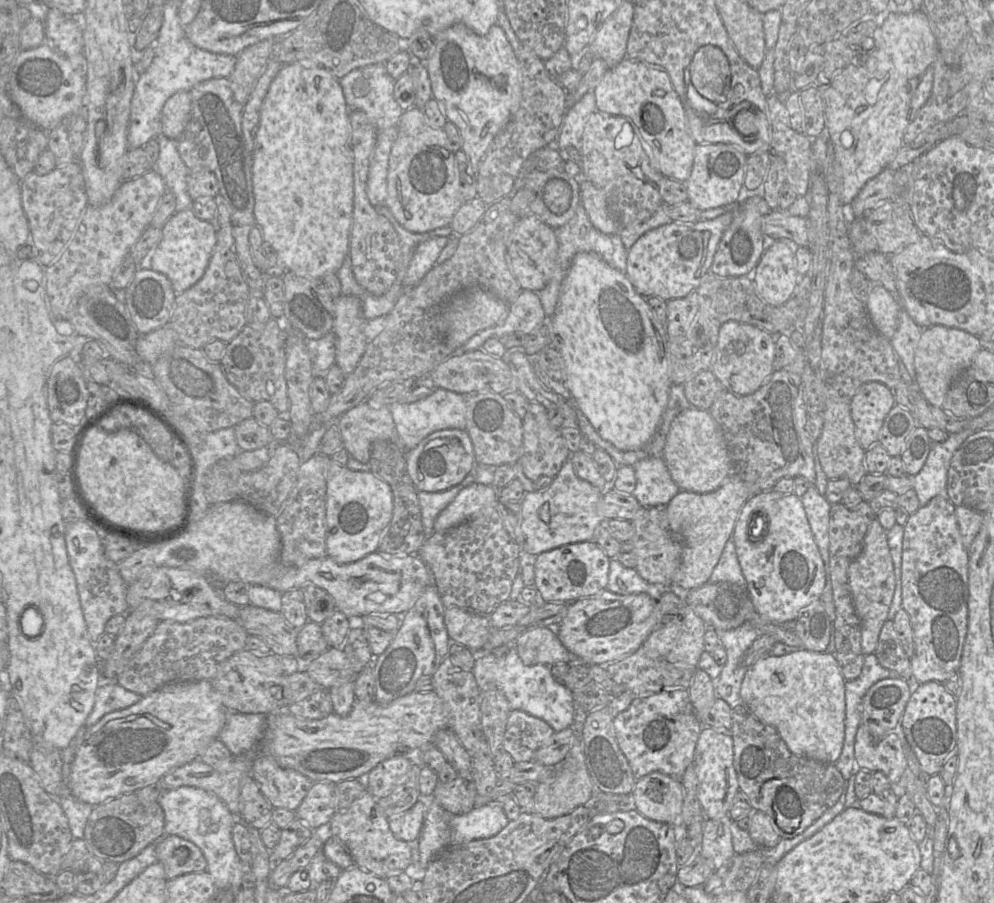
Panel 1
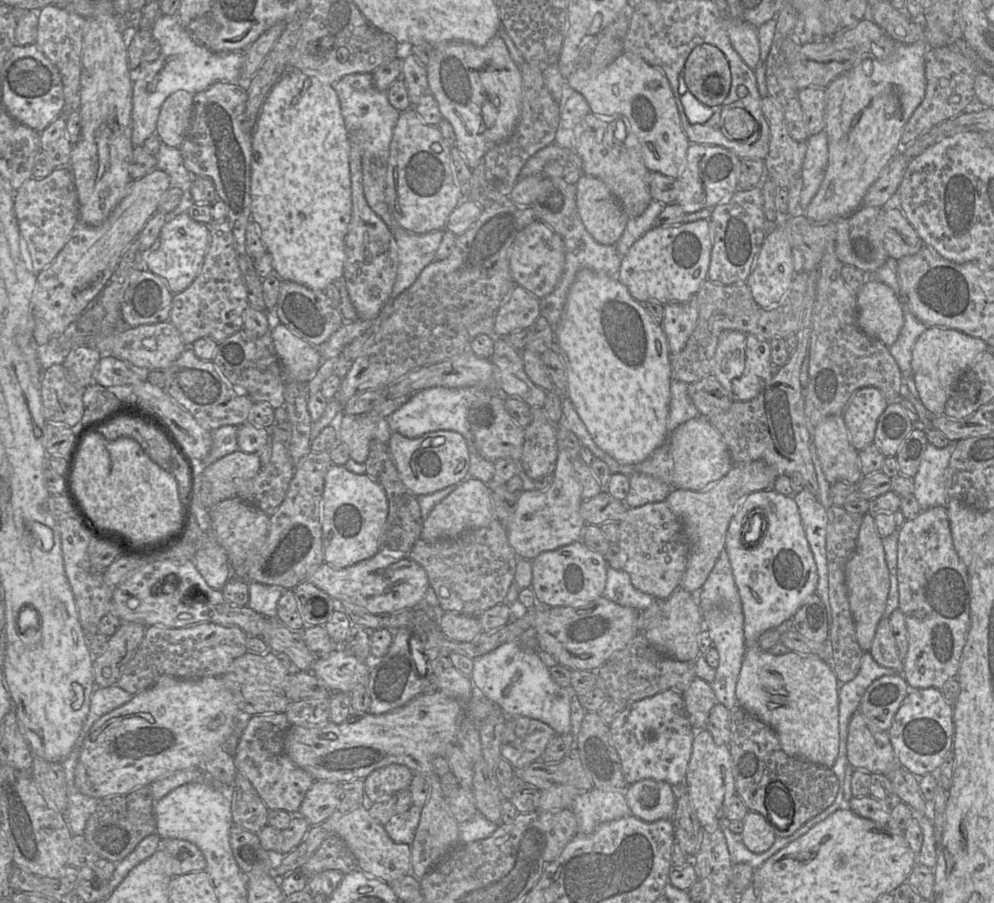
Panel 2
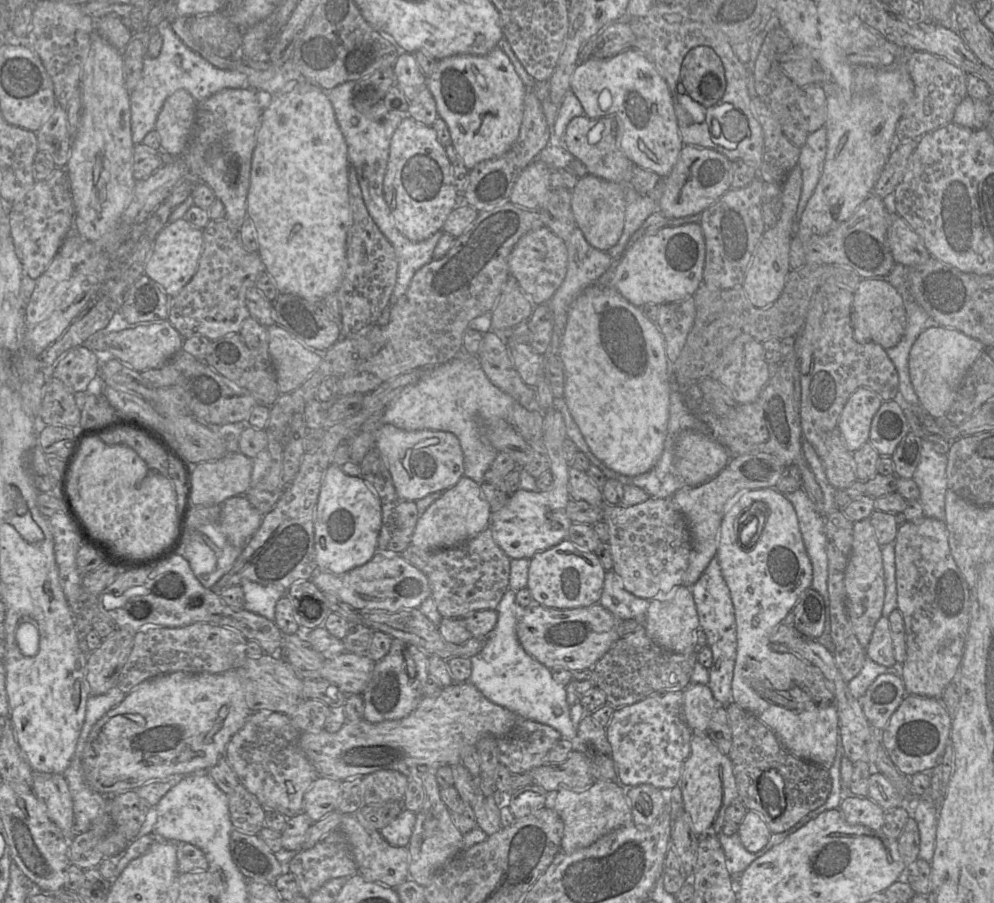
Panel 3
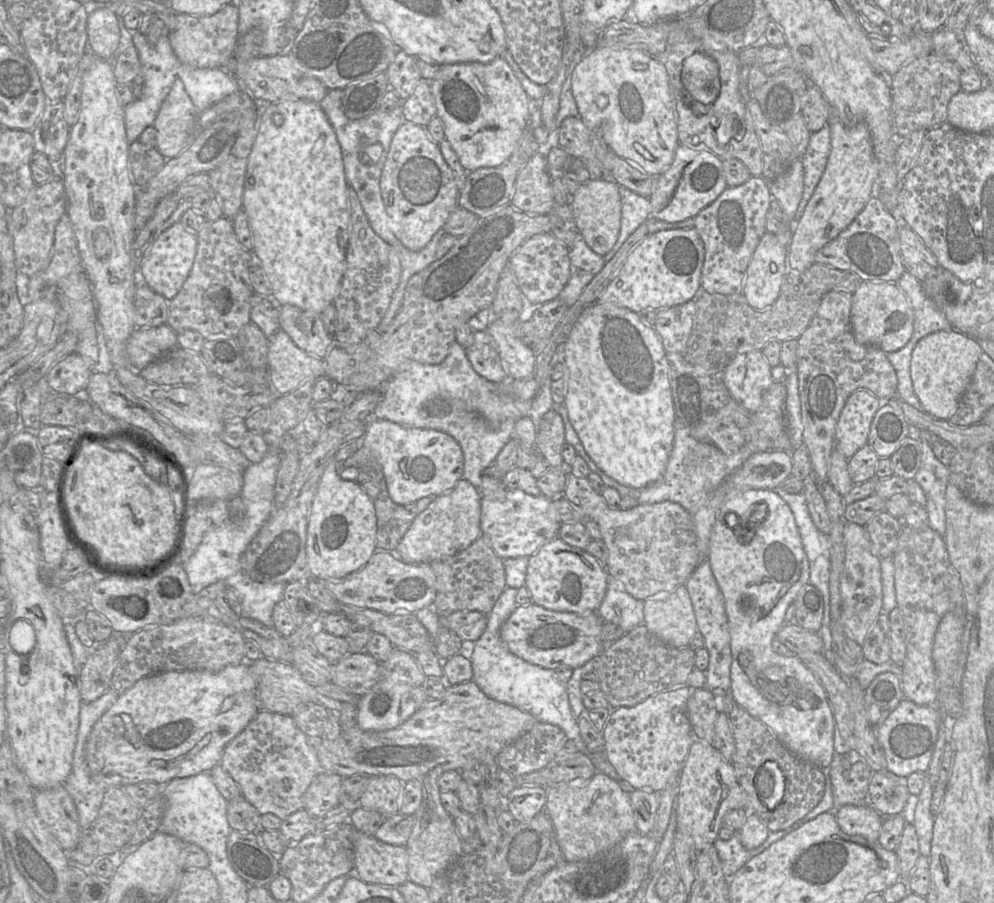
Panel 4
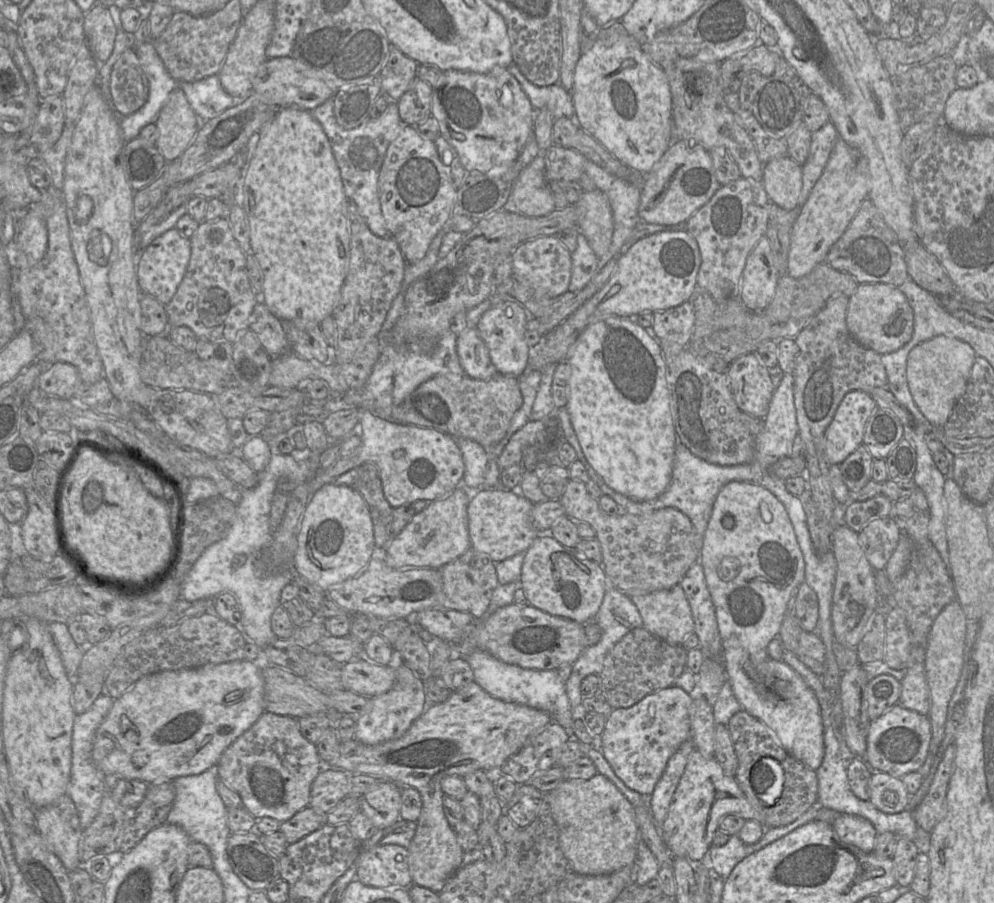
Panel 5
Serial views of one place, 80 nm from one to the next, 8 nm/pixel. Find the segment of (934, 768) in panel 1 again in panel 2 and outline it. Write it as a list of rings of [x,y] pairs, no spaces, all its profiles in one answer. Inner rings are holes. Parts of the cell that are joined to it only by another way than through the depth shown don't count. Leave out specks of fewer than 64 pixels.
[[[940,689],[909,690],[888,730],[896,760],[901,767],[916,777],[938,772],[947,754],[953,750],[953,710],[953,705],[944,699]]]

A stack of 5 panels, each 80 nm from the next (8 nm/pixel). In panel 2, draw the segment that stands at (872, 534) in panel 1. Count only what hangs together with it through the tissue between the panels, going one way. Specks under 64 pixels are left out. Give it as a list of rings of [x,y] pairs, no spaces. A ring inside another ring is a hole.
[[[869,513],[863,516],[855,552],[845,566],[845,576],[856,638],[860,648],[864,652],[869,652],[877,626],[883,618],[890,588],[889,570],[882,538],[877,531],[874,516]]]

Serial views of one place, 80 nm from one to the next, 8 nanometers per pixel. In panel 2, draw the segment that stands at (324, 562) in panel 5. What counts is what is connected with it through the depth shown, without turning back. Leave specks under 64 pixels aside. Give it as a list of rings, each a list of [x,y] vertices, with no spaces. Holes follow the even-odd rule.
[[[332,464],[325,477],[322,499],[322,542],[324,562],[336,569],[371,558],[379,549],[379,538],[386,524],[388,499],[384,488],[367,474],[355,474],[344,466]]]

